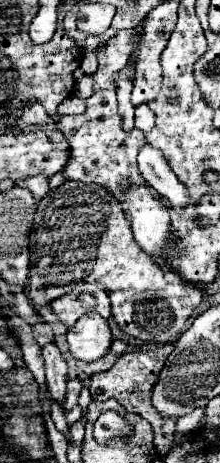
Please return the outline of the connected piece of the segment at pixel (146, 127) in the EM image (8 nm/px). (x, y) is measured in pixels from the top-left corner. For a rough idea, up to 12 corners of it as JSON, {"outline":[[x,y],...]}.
{"outline":[[148,105],[136,109],[134,125],[142,133],[154,127]]}

